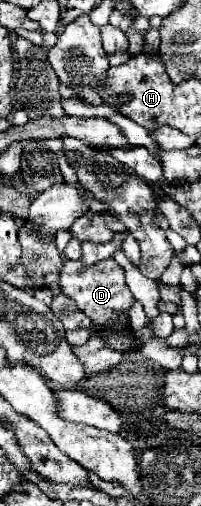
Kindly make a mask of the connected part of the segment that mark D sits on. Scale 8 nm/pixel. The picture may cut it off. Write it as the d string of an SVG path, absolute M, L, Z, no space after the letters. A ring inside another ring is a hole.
M114 259L100 261L92 267L82 267L82 261L64 261L58 283L62 293L74 299L78 309L84 311L94 325L108 322L116 313L129 320L128 309L132 307L134 297L124 281L124 269Z

